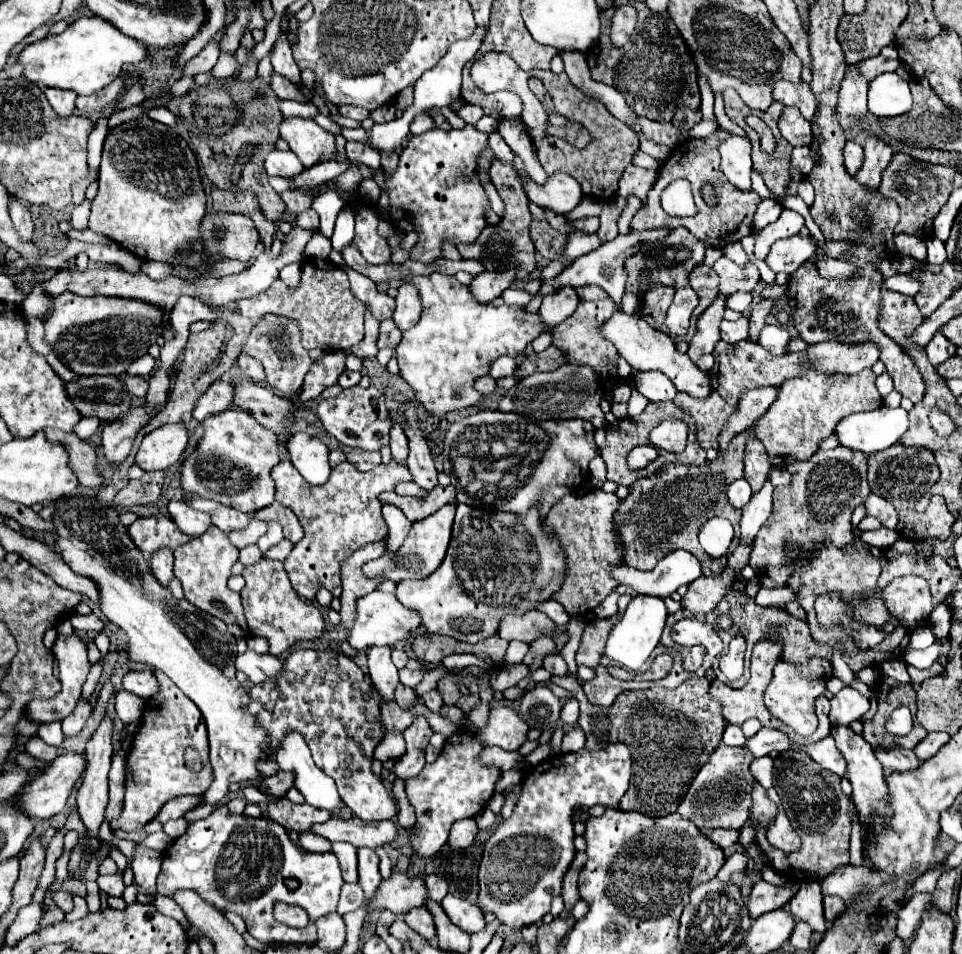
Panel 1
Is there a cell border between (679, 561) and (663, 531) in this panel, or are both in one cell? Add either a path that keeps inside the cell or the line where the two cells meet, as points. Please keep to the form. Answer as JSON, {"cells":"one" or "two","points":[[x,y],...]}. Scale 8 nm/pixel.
{"cells":"two","points":[[655,567],[667,555],[678,550],[685,550],[692,553],[699,560],[702,576]]}

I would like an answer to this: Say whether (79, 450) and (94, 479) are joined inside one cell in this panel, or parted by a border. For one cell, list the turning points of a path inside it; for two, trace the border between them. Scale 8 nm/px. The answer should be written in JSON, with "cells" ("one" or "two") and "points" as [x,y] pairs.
{"cells":"one","points":[[83,466]]}

